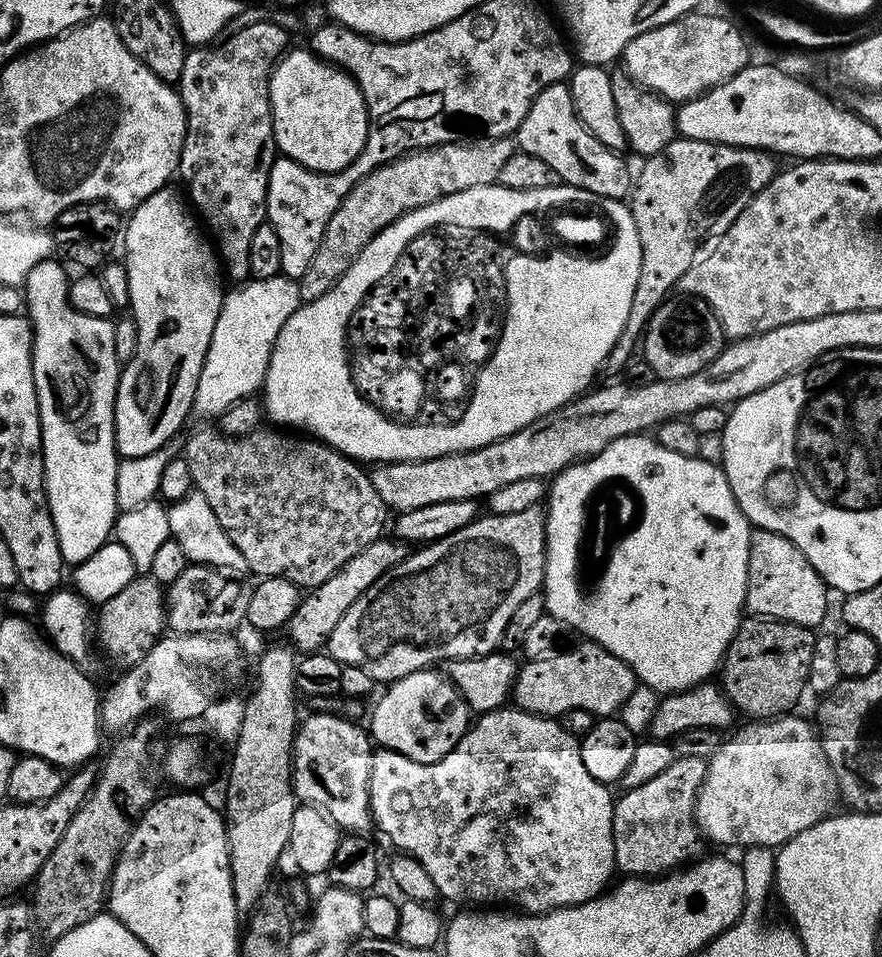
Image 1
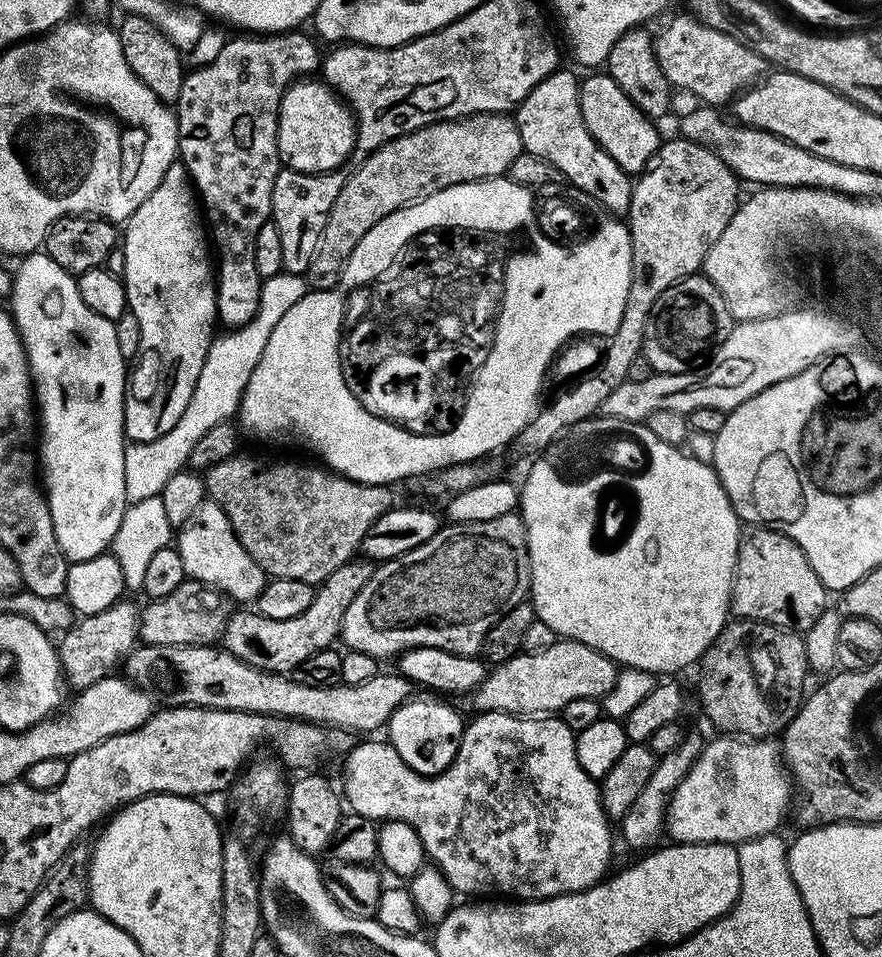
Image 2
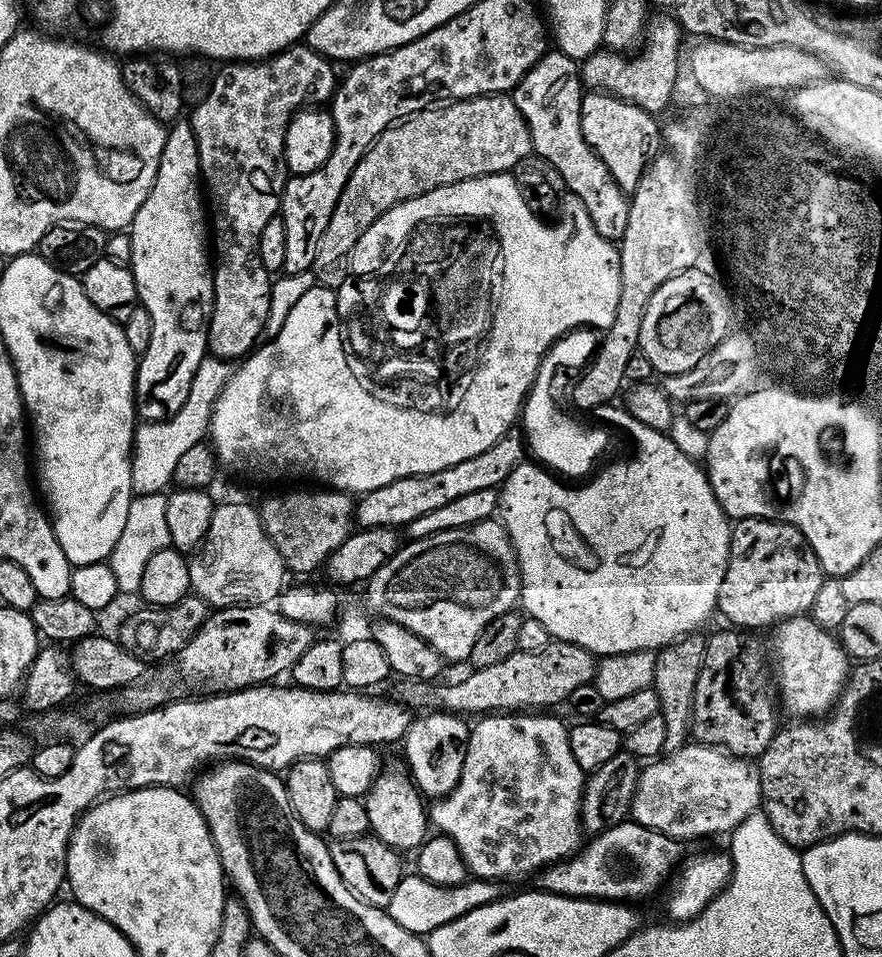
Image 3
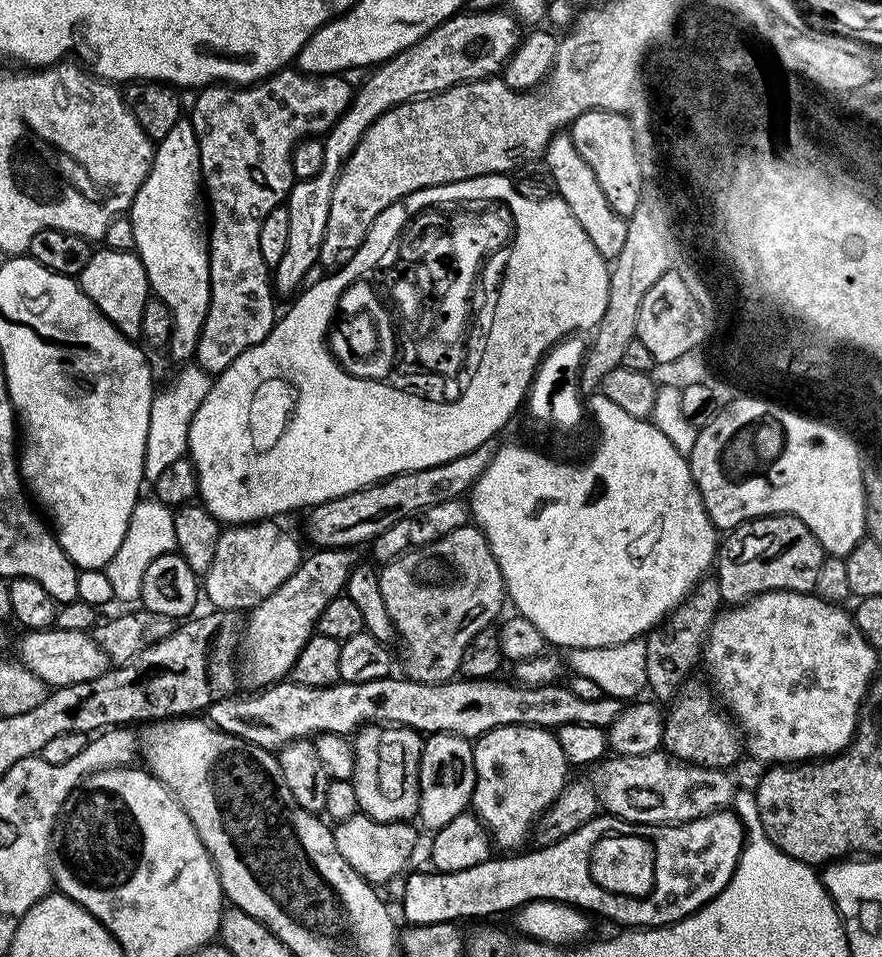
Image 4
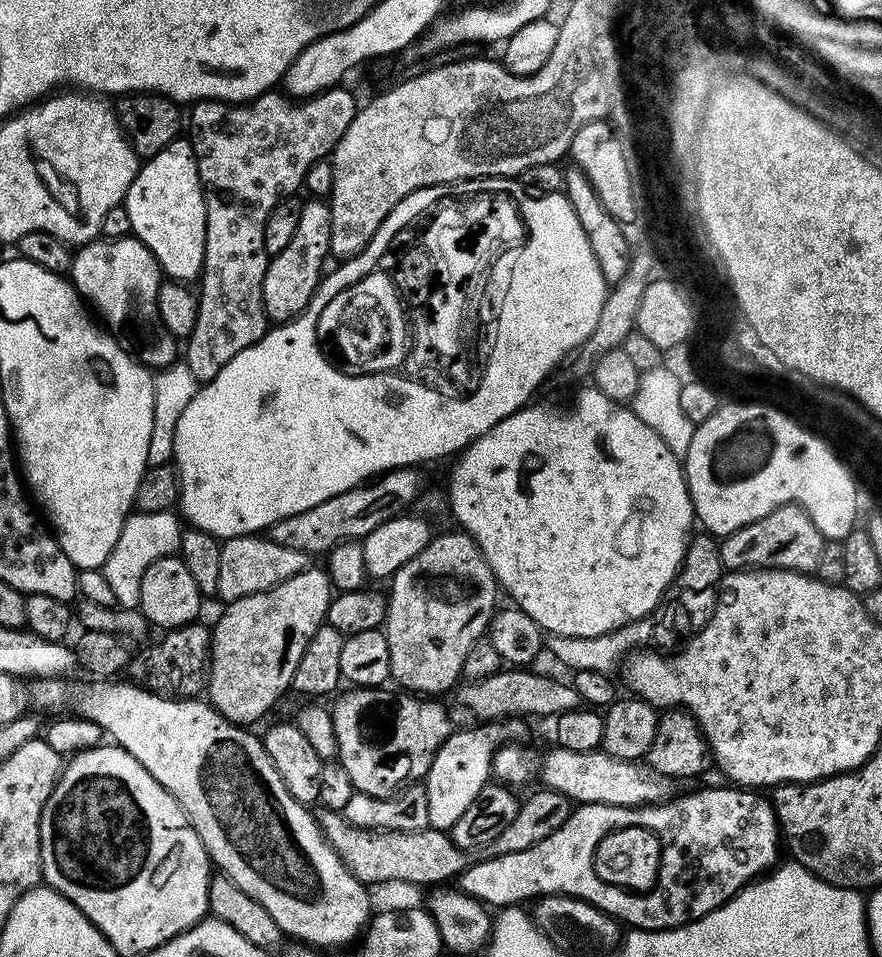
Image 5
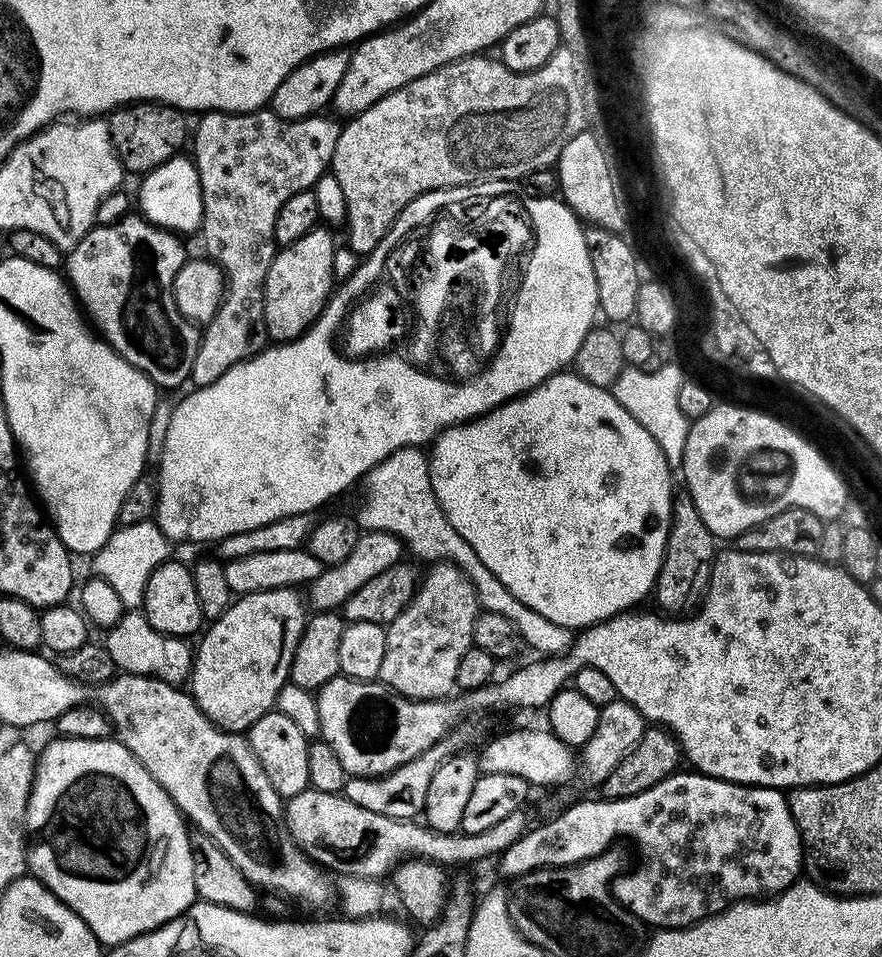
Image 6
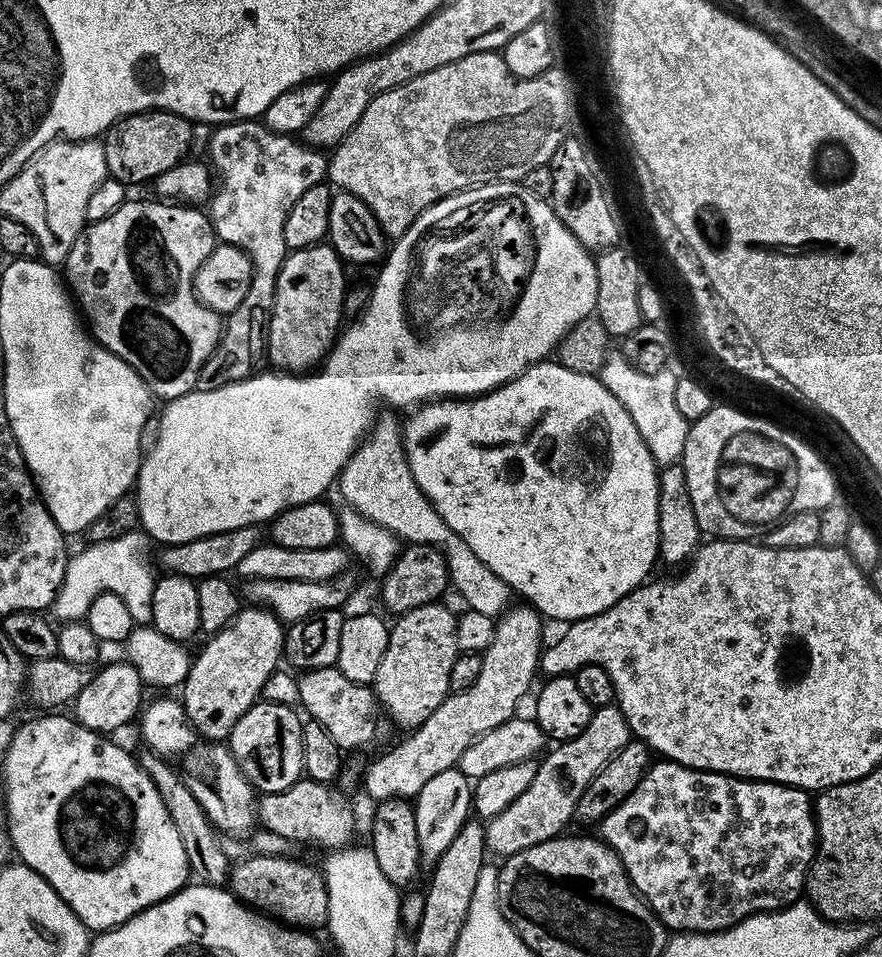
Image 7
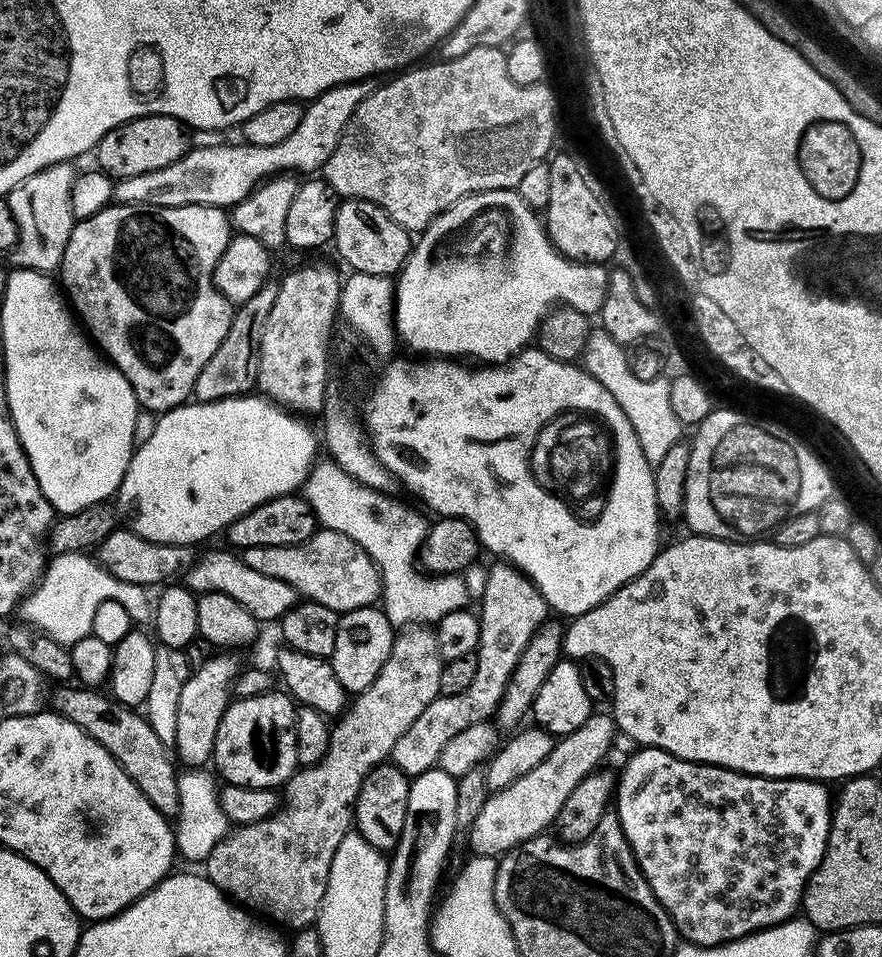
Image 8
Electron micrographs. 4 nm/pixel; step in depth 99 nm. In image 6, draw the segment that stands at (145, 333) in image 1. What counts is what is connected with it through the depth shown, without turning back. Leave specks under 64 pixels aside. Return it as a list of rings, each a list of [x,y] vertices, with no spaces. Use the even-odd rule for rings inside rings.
[[[187,155],[171,156],[162,166],[143,173],[140,184],[140,200],[138,196],[139,215],[150,221],[156,228],[165,228],[168,232],[185,234],[195,233],[204,223],[204,203],[202,202],[202,186],[198,178],[195,159]]]

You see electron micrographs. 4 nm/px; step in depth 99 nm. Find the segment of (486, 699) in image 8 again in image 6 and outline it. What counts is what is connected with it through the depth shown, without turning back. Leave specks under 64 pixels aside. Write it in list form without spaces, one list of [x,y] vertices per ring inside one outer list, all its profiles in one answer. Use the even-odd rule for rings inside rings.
[[[453,730],[438,741],[430,750],[418,754],[406,766],[398,766],[385,776],[354,776],[348,779],[342,793],[354,806],[366,806],[366,810],[374,810],[374,814],[386,814],[395,820],[415,821],[421,815],[426,806],[426,790],[430,790],[430,781],[433,780],[438,766],[446,762],[451,756],[463,753],[464,748],[471,742],[472,736],[464,730]]]

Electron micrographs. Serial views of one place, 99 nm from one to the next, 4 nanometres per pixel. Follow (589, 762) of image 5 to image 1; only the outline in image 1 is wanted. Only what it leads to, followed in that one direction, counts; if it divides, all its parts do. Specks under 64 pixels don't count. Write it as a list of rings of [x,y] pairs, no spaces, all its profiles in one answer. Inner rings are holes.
[[[785,714],[771,720],[745,723],[748,725],[740,729],[737,727],[731,733],[733,736],[729,740],[727,737],[710,757],[706,778],[696,795],[694,817],[701,833],[709,841],[712,839],[716,844],[744,844],[776,850],[779,844],[787,840],[788,843],[795,841],[799,832],[814,826],[833,811],[832,803],[837,803],[838,789],[832,763],[820,744],[813,721],[803,720],[796,715]]]

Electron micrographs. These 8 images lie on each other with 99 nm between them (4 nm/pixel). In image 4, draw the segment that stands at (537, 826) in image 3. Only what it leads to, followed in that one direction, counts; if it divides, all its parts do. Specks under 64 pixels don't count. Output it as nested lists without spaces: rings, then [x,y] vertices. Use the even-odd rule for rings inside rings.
[[[502,726],[490,730],[475,741],[476,754],[476,789],[472,795],[471,807],[479,816],[500,850],[520,850],[530,840],[530,833],[544,811],[558,798],[564,785],[569,783],[570,765],[566,754],[562,754],[562,746],[558,746],[555,731],[534,726]]]

